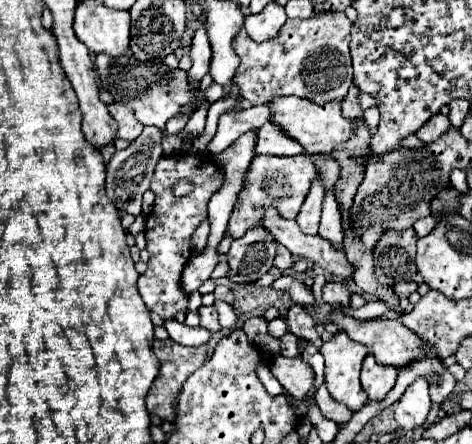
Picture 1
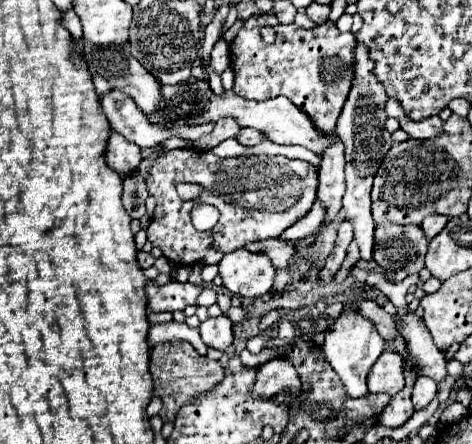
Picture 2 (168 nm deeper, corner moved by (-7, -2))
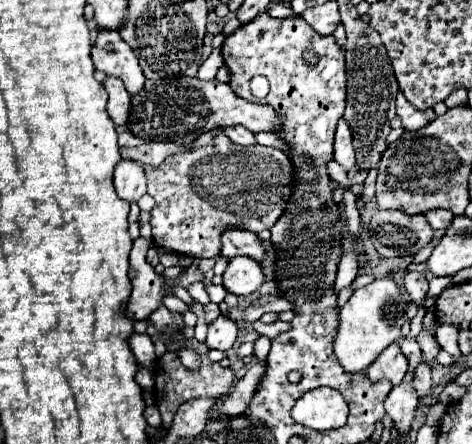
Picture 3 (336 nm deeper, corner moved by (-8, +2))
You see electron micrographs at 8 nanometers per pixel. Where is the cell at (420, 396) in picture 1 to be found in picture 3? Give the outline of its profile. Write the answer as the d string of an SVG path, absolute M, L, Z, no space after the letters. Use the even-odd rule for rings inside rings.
M422 362L414 374L414 388L418 390L420 396L428 396L432 392L432 374L430 368Z

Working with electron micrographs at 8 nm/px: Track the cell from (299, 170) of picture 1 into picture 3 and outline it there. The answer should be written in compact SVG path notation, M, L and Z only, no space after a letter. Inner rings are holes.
M226 134L216 136L216 142L196 148L192 152L180 152L172 158L166 158L160 166L146 166L148 178L148 194L156 200L152 208L152 236L154 244L166 250L172 250L182 256L196 256L196 258L214 258L220 254L220 234L230 228L262 232L270 230L278 218L284 214L288 200L294 192L296 170L292 160L268 146L236 146L226 138Z

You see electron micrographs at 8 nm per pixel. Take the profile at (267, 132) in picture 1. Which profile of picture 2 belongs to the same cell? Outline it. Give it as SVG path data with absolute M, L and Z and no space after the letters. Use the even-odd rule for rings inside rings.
M243 128L243 130L239 130L239 134L235 136L235 140L237 140L239 144L243 144L243 146L255 146L255 144L259 144L261 140L265 140L265 136L259 134L257 130Z

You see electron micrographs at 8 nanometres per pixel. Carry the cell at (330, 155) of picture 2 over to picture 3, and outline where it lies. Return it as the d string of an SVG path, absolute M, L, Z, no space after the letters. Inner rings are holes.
M344 118L338 122L338 128L336 128L336 138L334 138L334 160L350 170L354 168L356 164L356 158L354 158L354 150L352 150L352 134L348 130L348 124L344 122Z

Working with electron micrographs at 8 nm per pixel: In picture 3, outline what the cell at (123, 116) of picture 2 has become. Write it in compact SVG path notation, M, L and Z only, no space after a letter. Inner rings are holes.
M108 76L104 80L104 88L108 92L108 114L110 118L114 120L116 126L126 126L128 120L130 120L130 94L126 92L124 84L120 78L114 78L114 76Z

